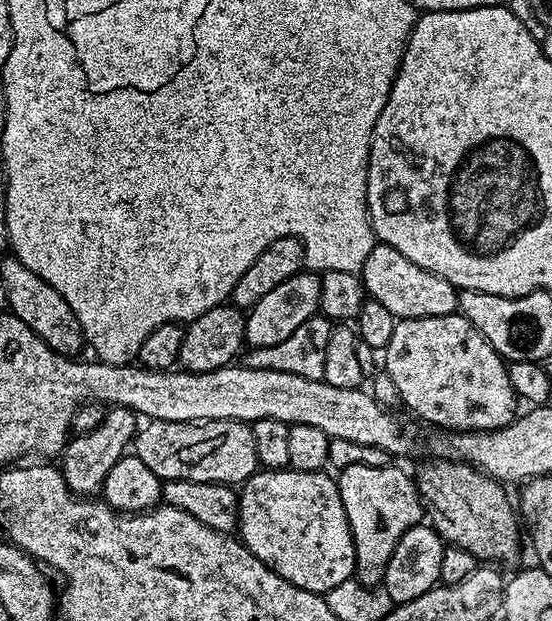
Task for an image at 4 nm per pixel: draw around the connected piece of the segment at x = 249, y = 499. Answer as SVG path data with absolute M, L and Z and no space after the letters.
M257 470L244 481L238 492L238 536L247 548L263 562L271 570L276 572L282 578L286 578L294 586L298 586L302 590L310 590L317 594L325 594L332 590L334 586L338 586L340 582L346 582L353 579L356 571L356 555L354 554L354 546L352 545L352 535L350 534L350 526L346 518L346 510L342 506L342 498L340 497L340 486L335 479L332 480L327 476L327 471L318 472L298 472L295 470Z

